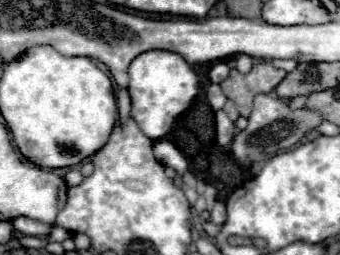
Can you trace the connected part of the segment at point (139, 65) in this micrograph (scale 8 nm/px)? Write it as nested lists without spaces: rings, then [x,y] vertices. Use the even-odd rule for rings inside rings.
[[[145,51],[129,65],[129,95],[131,117],[139,123],[143,133],[153,141],[165,137],[173,121],[183,115],[199,93],[199,79],[191,65],[171,51]]]

